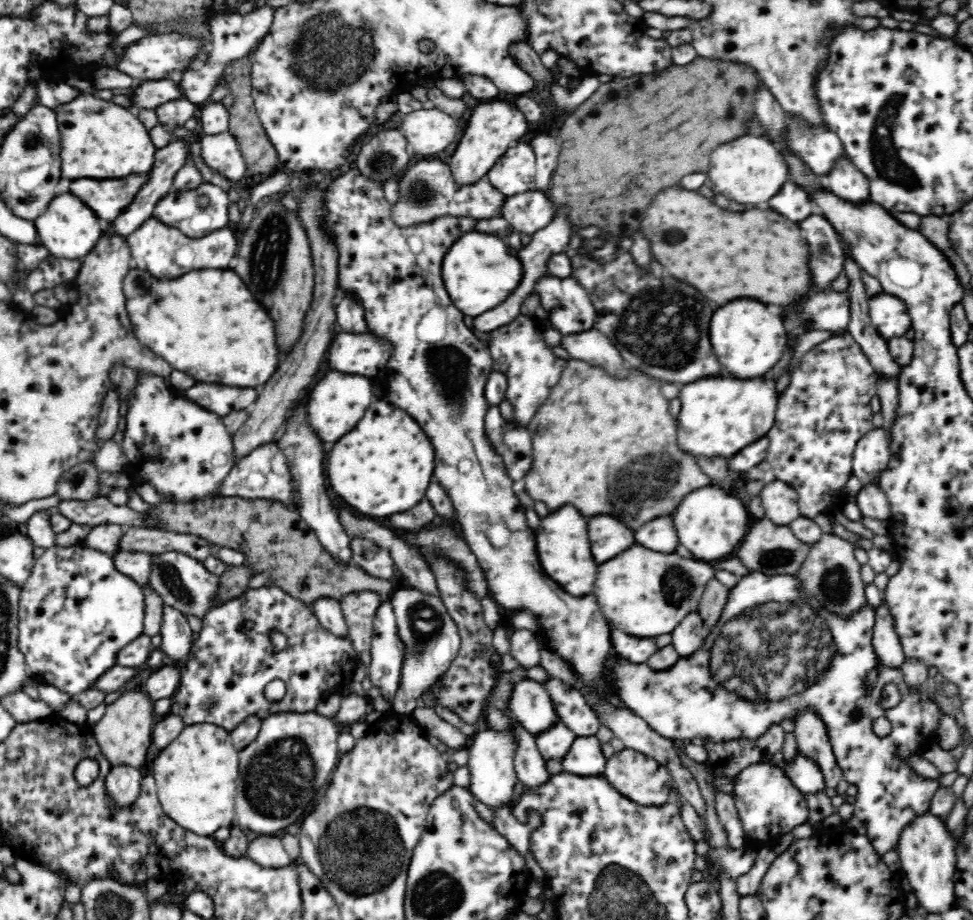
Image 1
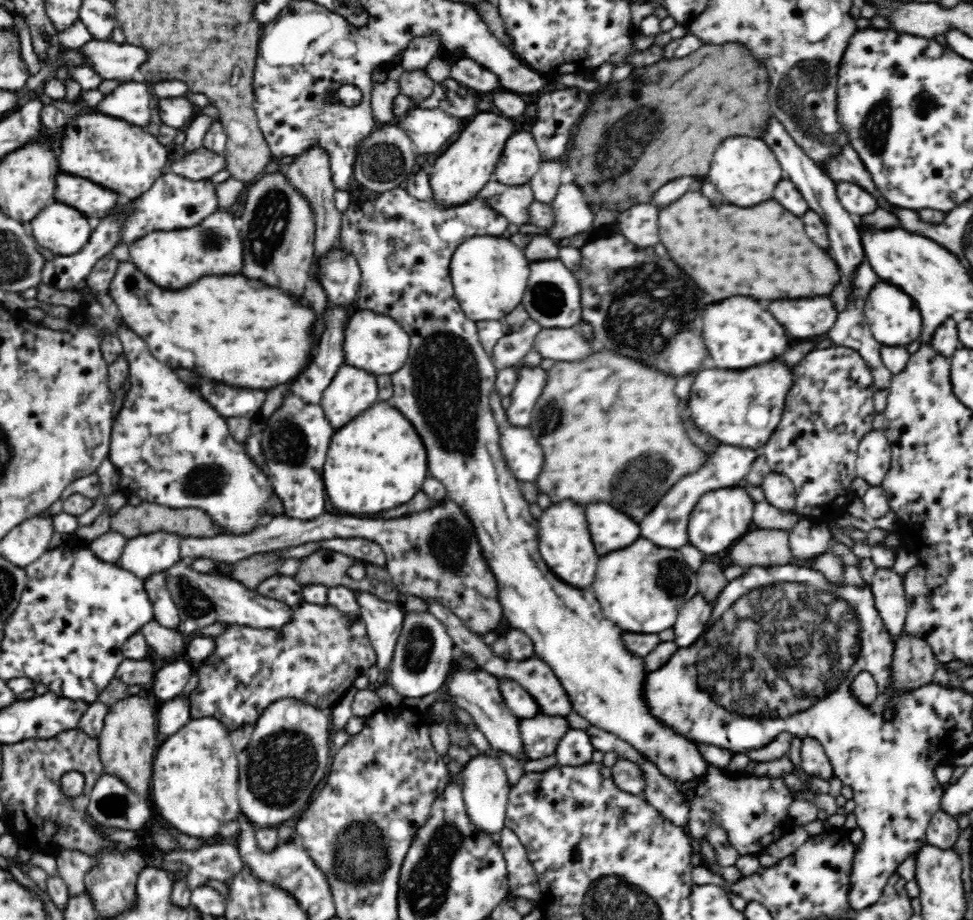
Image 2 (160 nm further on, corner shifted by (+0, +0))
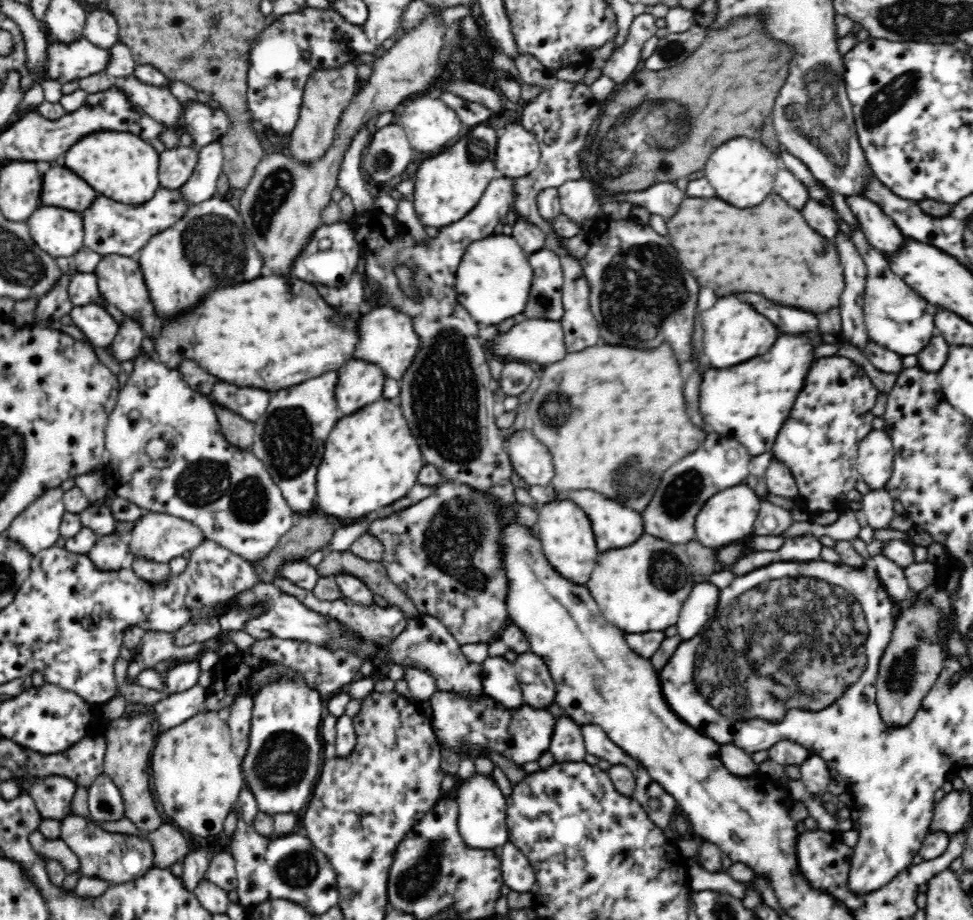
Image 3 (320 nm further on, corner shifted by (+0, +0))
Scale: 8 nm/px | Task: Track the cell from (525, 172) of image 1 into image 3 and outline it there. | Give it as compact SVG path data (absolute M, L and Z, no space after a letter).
M520 122L506 125L497 138L495 166L504 177L516 180L527 176L537 168L540 157L536 136Z

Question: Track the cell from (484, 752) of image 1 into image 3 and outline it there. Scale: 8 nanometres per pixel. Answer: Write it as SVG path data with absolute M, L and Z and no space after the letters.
M476 773L465 780L456 791L454 799L458 803L458 833L464 845L470 849L495 849L509 841L507 827L507 800L502 795L501 786L492 777Z

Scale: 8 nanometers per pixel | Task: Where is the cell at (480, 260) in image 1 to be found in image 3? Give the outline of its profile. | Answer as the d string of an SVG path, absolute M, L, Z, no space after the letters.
M500 231L468 246L457 268L455 289L460 304L477 323L494 325L516 314L522 316L529 301L534 276L528 260L529 253L514 238Z

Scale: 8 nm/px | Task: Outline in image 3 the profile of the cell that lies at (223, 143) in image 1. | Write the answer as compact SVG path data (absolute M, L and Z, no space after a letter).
M177 147L159 154L158 179L160 187L179 189L186 183L198 162L198 152L193 148Z

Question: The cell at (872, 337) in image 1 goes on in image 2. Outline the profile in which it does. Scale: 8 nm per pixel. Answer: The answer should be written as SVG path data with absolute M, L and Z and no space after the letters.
M772 117L768 132L764 136L763 142L768 145L778 159L781 165L782 178L790 178L796 188L802 192L802 196L806 198L806 202L810 204L810 208L817 212L827 226L830 240L830 254L838 263L843 282L847 285L854 278L854 272L858 268L858 264L864 258L864 249L862 245L862 234L857 224L856 217L851 215L839 201L837 195L837 182L829 178L822 169L820 169L806 153L796 145L796 142L788 135L788 132L783 128L782 124L777 122L777 119Z

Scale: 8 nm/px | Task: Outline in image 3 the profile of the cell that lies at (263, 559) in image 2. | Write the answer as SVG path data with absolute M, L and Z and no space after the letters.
M321 513L297 516L294 526L278 541L268 557L254 563L262 583L272 582L274 572L292 558L308 558L330 545L336 529Z

